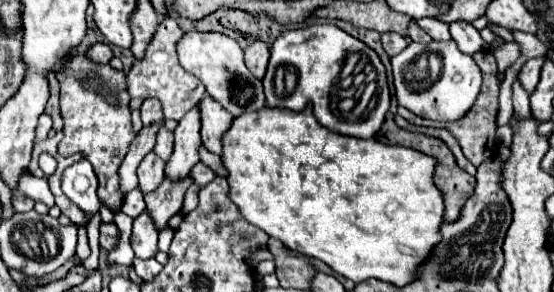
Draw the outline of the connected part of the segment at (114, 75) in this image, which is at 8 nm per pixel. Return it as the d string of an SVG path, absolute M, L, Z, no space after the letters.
M78 52L70 58L70 62L56 72L60 80L60 110L64 118L64 138L58 144L58 152L62 156L72 156L82 152L84 158L94 166L98 176L98 196L104 204L110 206L112 212L121 209L124 196L120 190L118 170L124 154L128 152L130 142L136 138L130 122L130 96L124 86L124 72L114 70L108 64L92 64Z

